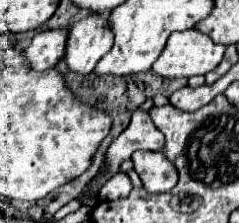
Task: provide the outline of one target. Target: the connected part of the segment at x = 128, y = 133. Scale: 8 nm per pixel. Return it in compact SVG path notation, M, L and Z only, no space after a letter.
M135 110L129 126L123 130L121 136L113 140L107 150L107 174L93 178L87 186L99 190L113 174L117 174L123 160L129 160L135 150L161 150L165 144L165 136L155 128L153 120L147 112Z

